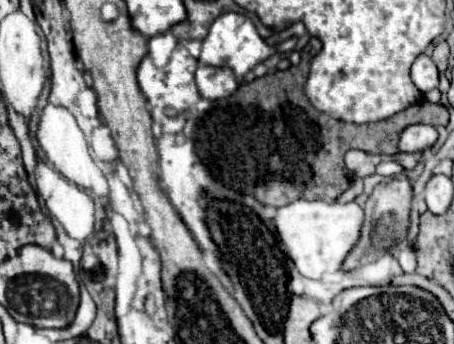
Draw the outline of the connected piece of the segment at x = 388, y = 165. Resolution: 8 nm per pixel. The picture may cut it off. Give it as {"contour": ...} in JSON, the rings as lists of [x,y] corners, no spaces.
{"contour":[[[383,161],[377,165],[377,173],[383,175],[383,177],[397,177],[401,175],[405,169],[399,165],[399,163],[393,163],[393,161]]]}

